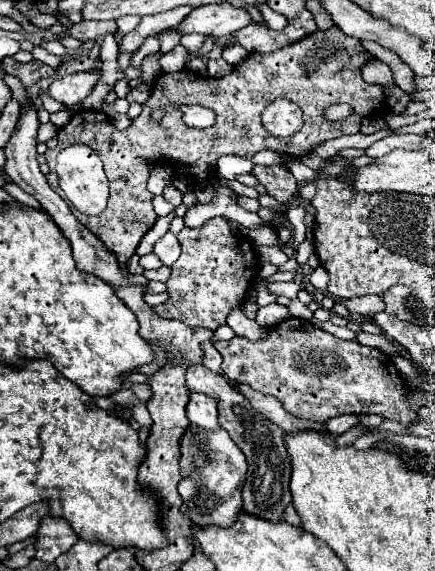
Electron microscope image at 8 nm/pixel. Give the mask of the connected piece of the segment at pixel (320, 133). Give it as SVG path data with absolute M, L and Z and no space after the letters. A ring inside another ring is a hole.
M332 25L326 31L318 29L314 35L306 35L306 39L300 39L298 43L290 43L290 47L282 47L282 51L266 55L250 53L248 59L236 65L226 77L212 79L190 71L160 75L142 115L134 119L126 131L118 131L100 111L74 113L70 123L56 135L60 151L72 143L90 145L102 159L110 183L110 199L104 213L98 217L74 213L76 219L104 241L104 245L118 255L122 267L126 267L128 257L136 253L140 239L154 225L152 193L146 189L148 175L156 167L152 163L158 159L174 161L190 181L204 185L208 183L210 169L216 167L216 159L222 155L252 157L262 149L272 149L290 157L304 157L328 139L360 133L364 117L390 111L384 89L362 79L360 65L366 59L374 57L362 47L362 41L344 35L338 25ZM274 99L290 99L302 109L304 127L296 135L280 139L266 133L262 127L260 115ZM336 103L348 103L352 115L342 121L324 119L324 111ZM178 105L204 105L214 109L216 125L212 129L188 129L182 123L182 111ZM154 109L164 111L162 121L152 121Z

